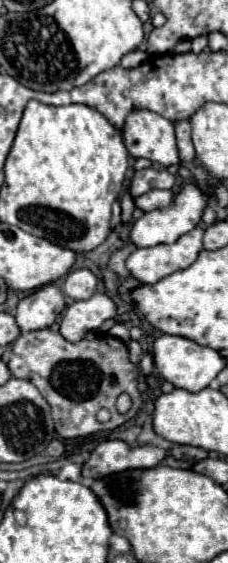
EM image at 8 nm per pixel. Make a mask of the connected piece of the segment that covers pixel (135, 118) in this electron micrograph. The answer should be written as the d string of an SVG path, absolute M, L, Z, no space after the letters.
M133 110L127 116L123 132L125 146L133 158L149 158L159 166L179 164L171 120L149 110Z

